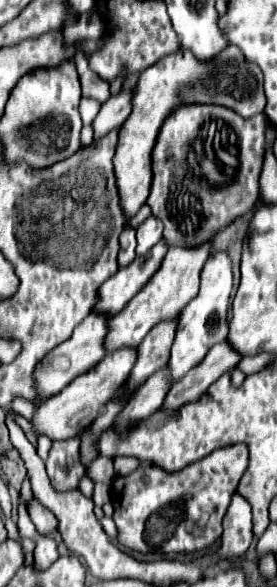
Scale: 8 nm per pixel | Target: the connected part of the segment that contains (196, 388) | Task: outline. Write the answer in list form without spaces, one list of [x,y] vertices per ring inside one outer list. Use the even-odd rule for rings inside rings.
[[[218,343],[208,351],[202,363],[194,365],[186,377],[172,385],[160,411],[176,411],[178,407],[192,403],[194,399],[198,399],[198,395],[206,391],[206,387],[210,387],[210,383],[214,383],[220,375],[232,371],[240,359],[242,357],[228,343]]]

